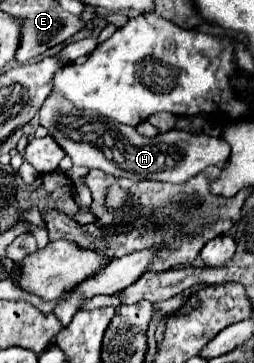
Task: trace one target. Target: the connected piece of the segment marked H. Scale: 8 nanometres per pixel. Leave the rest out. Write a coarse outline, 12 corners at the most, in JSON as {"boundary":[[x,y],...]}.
{"boundary":[[39,110],[73,164],[115,178],[181,184],[229,160],[221,138]]}

